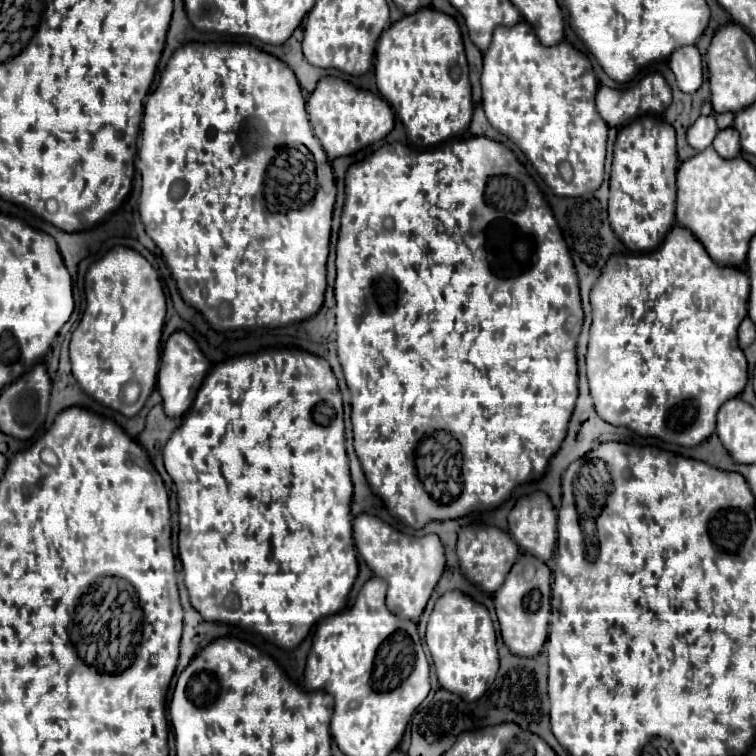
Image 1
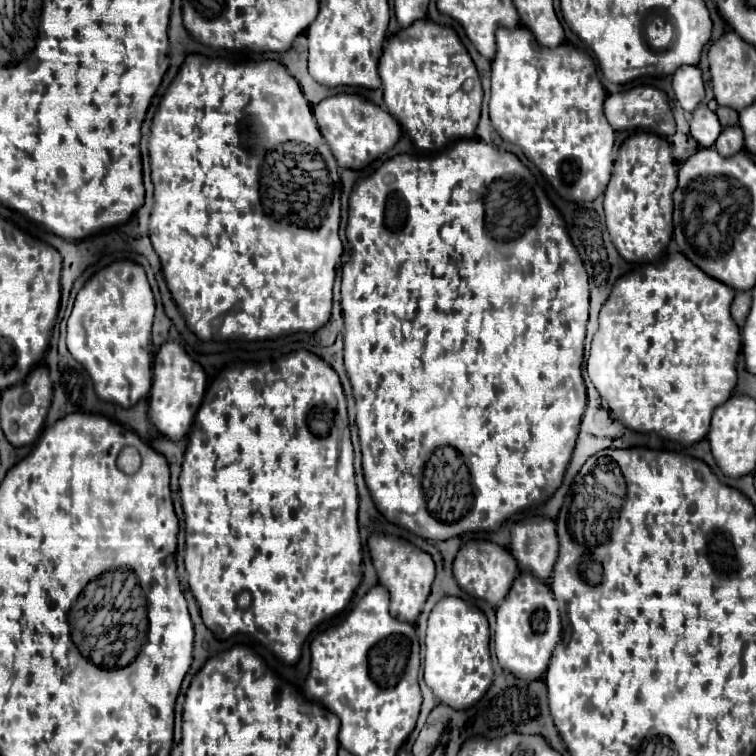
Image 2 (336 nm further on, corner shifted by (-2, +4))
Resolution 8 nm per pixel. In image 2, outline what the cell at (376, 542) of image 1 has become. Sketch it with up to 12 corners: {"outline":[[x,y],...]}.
{"outline":[[395,536],[367,542],[391,616],[415,624],[435,564]]}

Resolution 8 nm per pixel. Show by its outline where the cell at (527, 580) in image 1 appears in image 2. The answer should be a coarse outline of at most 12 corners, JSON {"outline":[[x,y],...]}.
{"outline":[[519,574],[497,608],[495,654],[521,680],[547,672],[561,616]]}

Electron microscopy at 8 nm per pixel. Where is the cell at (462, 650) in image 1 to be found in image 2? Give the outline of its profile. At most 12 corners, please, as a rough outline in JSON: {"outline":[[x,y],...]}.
{"outline":[[455,596],[429,614],[423,678],[467,710],[493,682],[489,624]]}

